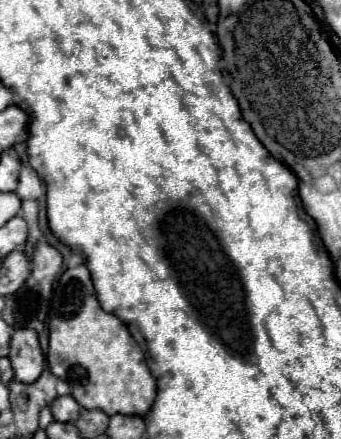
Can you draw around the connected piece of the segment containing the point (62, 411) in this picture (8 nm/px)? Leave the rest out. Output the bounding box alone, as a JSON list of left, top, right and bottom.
[51,396,81,422]

